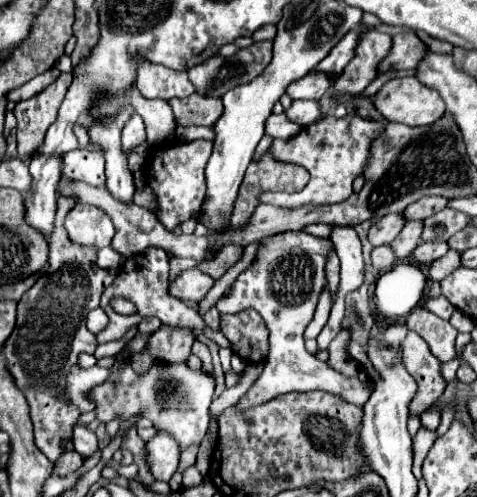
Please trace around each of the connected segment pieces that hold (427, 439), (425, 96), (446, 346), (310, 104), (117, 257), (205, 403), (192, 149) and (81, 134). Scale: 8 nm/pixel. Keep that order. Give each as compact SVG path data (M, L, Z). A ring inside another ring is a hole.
M421 427L416 435L413 437L413 467L412 472L418 479L423 478L422 464L429 451L437 438L436 431L431 431Z
M416 77L390 79L374 95L374 107L388 121L404 125L430 125L444 115L446 105L440 95Z
M416 307L406 319L406 327L410 331L416 331L442 363L450 361L456 355L454 341L458 331L448 321L436 317L434 313Z
M292 101L290 109L284 111L286 117L298 125L310 125L316 123L320 119L320 109L318 109L318 101Z
M104 247L104 249L98 251L98 265L100 267L106 267L106 269L114 269L116 271L124 263L126 263L126 257L120 255L120 253L116 253L116 251L112 251L112 247Z
M138 333L126 349L114 355L116 363L110 367L110 377L90 391L90 397L96 403L96 419L104 425L112 419L120 419L120 423L134 417L150 419L156 429L172 435L182 449L198 445L204 439L210 423L208 407L214 397L214 377L204 369L192 369L186 361L168 363L158 359L152 361L146 373L136 373L132 369L132 357L148 351L148 345L150 333Z
M200 139L188 145L180 145L176 149L164 149L162 145L154 153L150 153L146 161L148 185L154 189L158 199L158 217L160 221L164 221L164 225L168 225L168 229L174 229L178 223L190 219L192 213L201 208L206 193L204 171L212 149L211 141Z
M75 123L73 130L77 136L81 148L89 151L103 152L100 147L91 143L87 129L84 126L79 123Z

